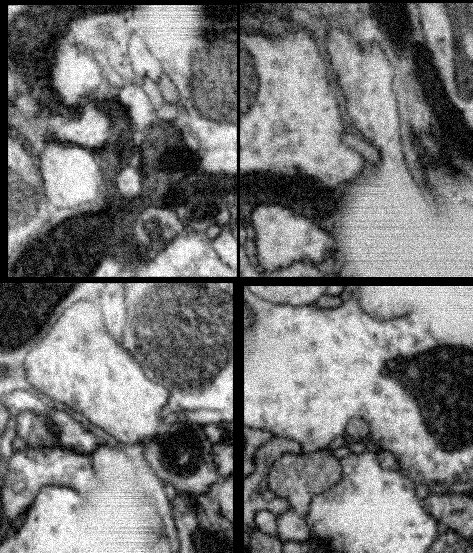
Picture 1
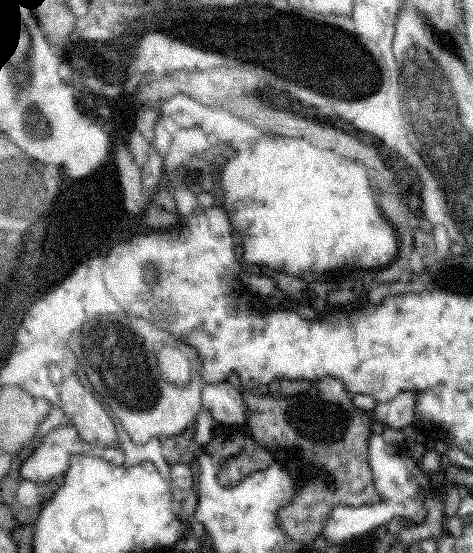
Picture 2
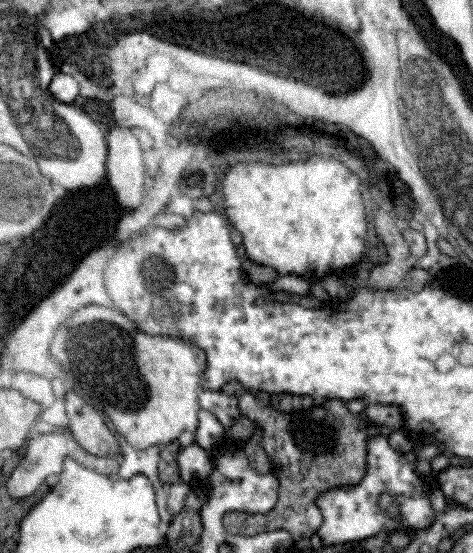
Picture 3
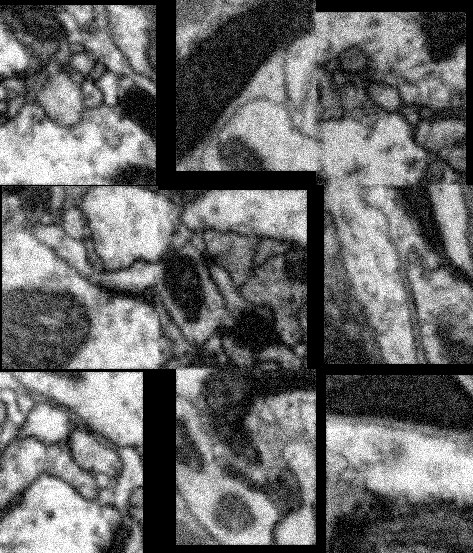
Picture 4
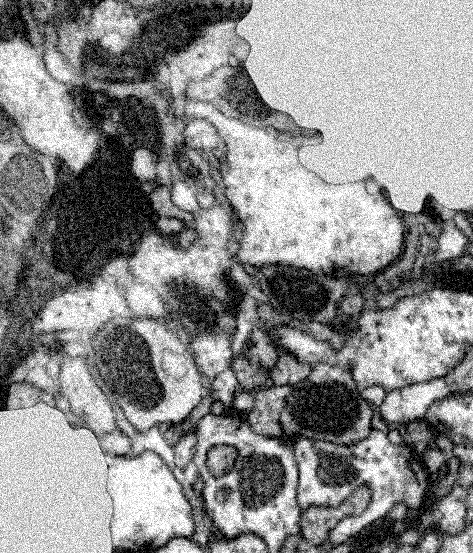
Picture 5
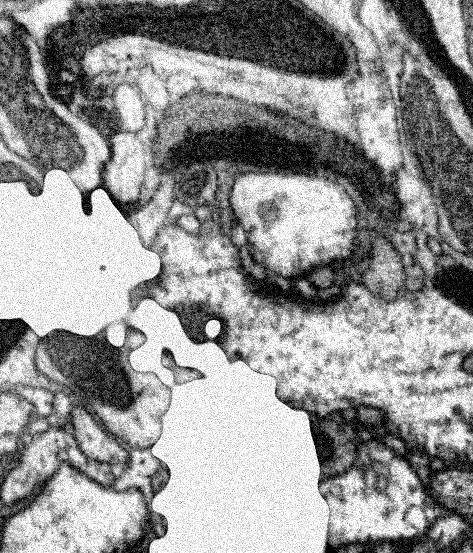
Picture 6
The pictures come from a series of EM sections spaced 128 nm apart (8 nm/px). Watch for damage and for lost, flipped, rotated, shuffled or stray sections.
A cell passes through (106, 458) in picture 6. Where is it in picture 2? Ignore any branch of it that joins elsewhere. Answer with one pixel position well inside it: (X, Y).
(88, 414)

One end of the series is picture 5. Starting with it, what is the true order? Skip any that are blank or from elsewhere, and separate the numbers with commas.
5, 2, 3, 6, 4, 1

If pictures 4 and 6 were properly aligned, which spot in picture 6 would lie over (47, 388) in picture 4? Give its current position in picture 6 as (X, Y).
(62, 385)

